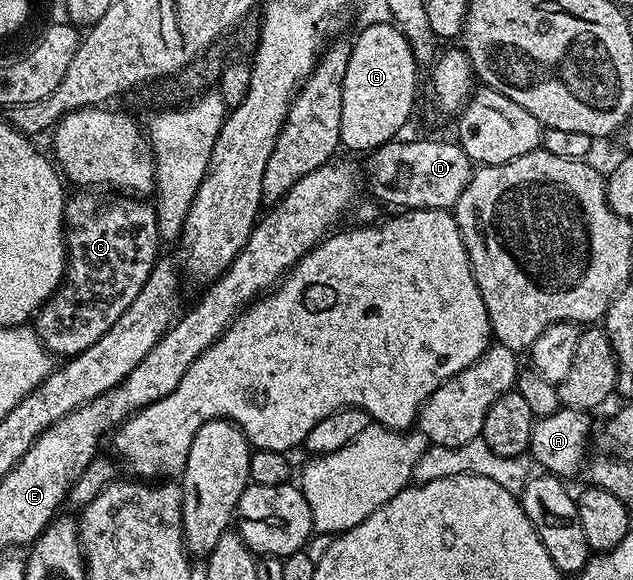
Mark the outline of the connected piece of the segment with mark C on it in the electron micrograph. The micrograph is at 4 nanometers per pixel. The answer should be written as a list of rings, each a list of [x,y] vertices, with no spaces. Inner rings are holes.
[[[75,192],[66,199],[63,208],[63,236],[67,239],[67,268],[59,289],[44,304],[42,310],[33,319],[33,329],[41,339],[45,349],[52,355],[63,354],[64,359],[74,358],[76,354],[85,352],[117,320],[121,320],[121,312],[137,300],[137,292],[149,280],[149,272],[160,257],[161,239],[158,234],[158,216],[156,207],[139,196],[111,196],[106,198],[103,192]]]

